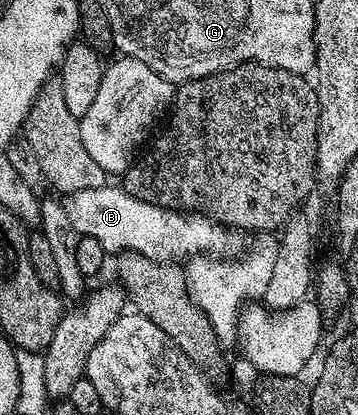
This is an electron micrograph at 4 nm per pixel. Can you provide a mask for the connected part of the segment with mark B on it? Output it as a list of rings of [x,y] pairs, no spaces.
[[[121,185],[79,189],[66,194],[63,202],[67,209],[67,218],[71,221],[71,225],[75,225],[78,236],[95,237],[95,241],[99,241],[99,245],[103,245],[106,253],[133,251],[136,255],[151,257],[161,263],[171,263],[185,261],[194,256],[227,257],[230,256],[227,254],[237,247],[239,235],[236,230],[216,223],[215,220],[209,219],[205,215],[168,211],[165,207],[156,207],[147,201],[139,201],[139,197],[131,197],[126,193],[124,186]]]

